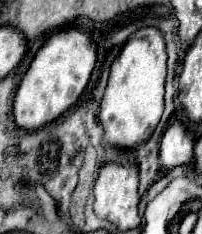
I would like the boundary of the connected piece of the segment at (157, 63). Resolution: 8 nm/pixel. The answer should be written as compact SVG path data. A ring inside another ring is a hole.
M140 28L124 44L120 56L112 62L108 86L100 102L98 122L104 128L104 148L124 148L144 144L158 126L164 112L166 80L166 44L158 28Z

